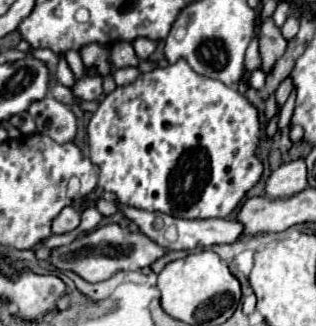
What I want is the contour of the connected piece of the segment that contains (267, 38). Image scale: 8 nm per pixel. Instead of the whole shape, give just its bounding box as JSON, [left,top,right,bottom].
[258,17,288,73]

